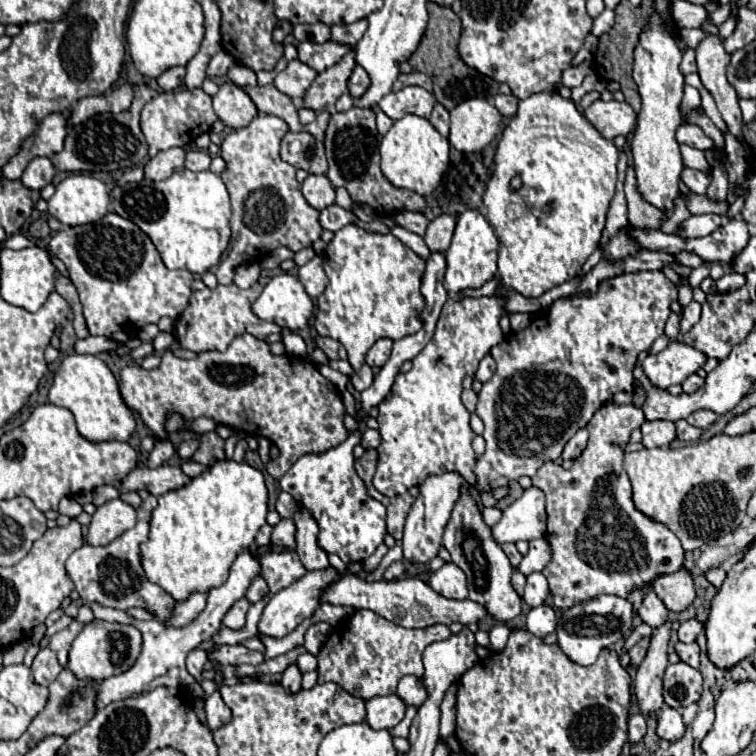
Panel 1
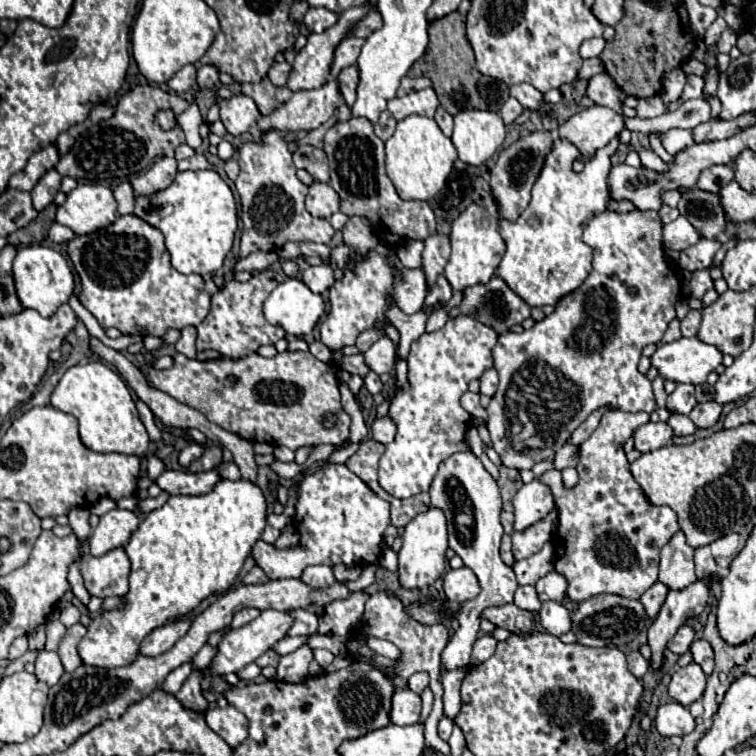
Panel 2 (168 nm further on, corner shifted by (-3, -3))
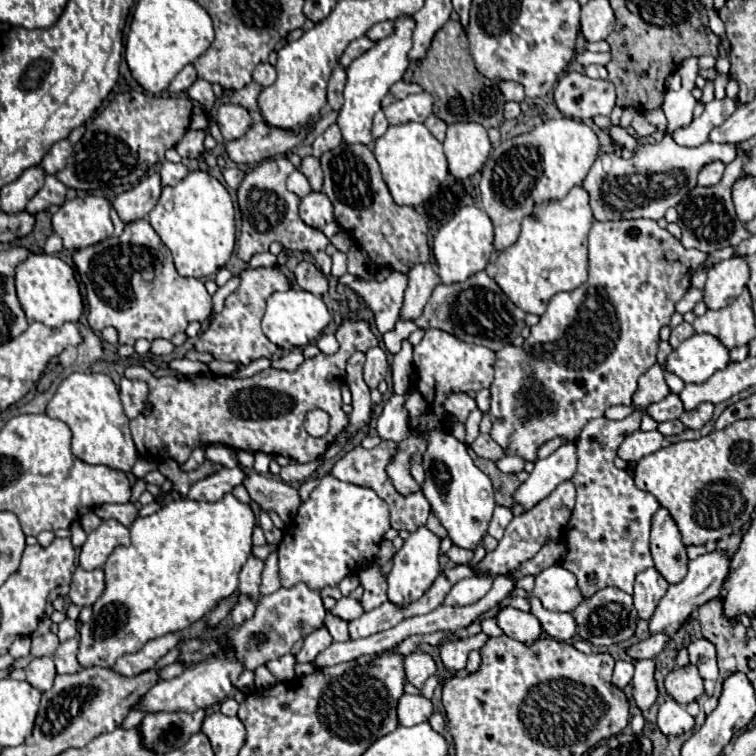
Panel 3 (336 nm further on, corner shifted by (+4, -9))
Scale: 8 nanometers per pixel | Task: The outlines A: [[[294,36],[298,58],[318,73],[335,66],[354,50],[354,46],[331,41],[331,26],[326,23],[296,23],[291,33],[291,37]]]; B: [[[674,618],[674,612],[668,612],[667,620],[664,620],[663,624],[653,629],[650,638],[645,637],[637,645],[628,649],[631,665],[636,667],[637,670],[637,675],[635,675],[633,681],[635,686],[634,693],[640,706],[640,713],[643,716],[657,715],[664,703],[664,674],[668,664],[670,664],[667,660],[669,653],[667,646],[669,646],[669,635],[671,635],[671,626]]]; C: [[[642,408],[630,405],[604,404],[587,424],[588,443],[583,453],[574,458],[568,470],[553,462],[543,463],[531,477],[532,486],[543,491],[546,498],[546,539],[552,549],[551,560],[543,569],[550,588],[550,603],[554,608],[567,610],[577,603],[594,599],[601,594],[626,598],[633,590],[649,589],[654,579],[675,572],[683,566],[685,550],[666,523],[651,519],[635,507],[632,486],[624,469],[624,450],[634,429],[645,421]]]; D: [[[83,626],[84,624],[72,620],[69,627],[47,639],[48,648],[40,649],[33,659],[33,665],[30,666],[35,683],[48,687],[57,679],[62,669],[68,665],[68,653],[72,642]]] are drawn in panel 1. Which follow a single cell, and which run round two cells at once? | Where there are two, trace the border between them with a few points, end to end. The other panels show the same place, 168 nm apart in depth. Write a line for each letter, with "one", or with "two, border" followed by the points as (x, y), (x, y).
A: two, border (329, 40), (323, 42), (304, 40), (296, 43)
B: two, border (650, 638), (644, 657), (636, 668)
C: one
D: two, border (47, 648), (56, 655), (58, 662), (63, 667)

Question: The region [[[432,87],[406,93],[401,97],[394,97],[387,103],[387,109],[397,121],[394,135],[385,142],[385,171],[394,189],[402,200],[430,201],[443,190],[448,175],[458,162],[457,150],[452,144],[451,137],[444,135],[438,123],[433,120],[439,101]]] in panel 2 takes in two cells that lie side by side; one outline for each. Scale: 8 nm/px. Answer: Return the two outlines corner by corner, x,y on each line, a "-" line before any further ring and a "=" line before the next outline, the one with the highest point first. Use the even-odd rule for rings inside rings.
432,87
423,90
406,93
401,97
394,97
387,103
387,109
396,121
407,118
410,115
434,118
439,101
=
413,114
397,121
394,135
385,142
385,171
402,200
430,201
443,190
457,164
457,150
433,118

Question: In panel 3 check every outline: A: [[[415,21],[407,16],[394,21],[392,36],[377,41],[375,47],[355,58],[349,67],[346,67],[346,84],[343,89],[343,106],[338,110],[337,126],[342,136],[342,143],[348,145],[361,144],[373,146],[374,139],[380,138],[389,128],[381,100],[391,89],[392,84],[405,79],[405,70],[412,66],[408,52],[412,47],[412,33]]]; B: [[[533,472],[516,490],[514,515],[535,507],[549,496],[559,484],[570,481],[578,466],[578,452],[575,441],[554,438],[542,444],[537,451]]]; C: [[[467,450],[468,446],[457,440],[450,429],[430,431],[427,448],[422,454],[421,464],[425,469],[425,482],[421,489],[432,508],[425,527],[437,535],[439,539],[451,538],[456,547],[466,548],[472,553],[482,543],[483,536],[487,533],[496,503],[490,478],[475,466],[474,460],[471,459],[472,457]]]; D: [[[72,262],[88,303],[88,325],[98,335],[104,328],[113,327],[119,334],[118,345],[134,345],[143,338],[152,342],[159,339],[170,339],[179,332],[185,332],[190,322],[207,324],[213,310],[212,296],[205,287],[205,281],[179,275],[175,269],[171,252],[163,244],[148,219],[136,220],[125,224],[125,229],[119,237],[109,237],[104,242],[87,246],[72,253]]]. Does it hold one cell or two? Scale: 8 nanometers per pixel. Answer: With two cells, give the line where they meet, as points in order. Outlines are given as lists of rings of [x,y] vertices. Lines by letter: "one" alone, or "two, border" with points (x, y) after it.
A: two, border (382, 109), (379, 109), (373, 116), (371, 134), (374, 138)
B: two, border (568, 441), (559, 445), (546, 457), (538, 459)
C: two, border (432, 510), (445, 528), (448, 536)
D: one

